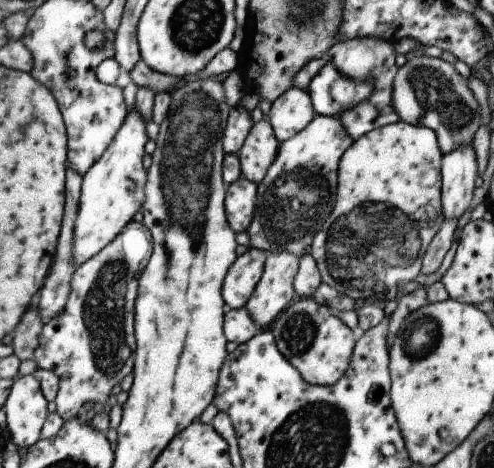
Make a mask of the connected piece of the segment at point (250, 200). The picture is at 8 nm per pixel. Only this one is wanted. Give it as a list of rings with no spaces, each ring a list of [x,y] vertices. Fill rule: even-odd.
[[[241,176],[232,181],[225,194],[226,218],[235,233],[247,230],[256,208],[257,184]]]

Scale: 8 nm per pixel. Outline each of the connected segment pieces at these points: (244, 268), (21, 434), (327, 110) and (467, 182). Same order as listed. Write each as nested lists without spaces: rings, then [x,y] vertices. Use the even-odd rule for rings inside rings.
[[[249,248],[237,256],[223,282],[222,296],[227,309],[245,306],[262,278],[269,253],[262,249]]]
[[[34,375],[14,378],[10,394],[4,403],[11,440],[19,448],[36,444],[40,439],[49,402],[42,394],[40,382]]]
[[[327,62],[310,81],[308,91],[312,99],[312,107],[319,115],[338,115],[346,109],[332,98],[331,86],[340,74],[332,63]]]
[[[473,144],[444,153],[441,158],[441,203],[446,219],[458,219],[468,208],[478,176],[478,161]]]

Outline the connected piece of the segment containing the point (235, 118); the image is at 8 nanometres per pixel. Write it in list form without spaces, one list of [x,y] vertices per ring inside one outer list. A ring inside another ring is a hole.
[[[231,107],[227,116],[227,125],[222,144],[226,153],[237,153],[244,144],[253,127],[251,110],[244,107]]]

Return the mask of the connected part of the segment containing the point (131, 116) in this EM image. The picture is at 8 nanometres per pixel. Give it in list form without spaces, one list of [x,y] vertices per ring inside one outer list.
[[[135,108],[127,111],[125,122],[118,129],[113,143],[107,151],[88,169],[82,177],[81,195],[79,198],[78,212],[74,227],[74,260],[75,265],[80,266],[89,258],[98,254],[109,242],[119,235],[119,232],[140,212],[145,199],[145,186],[147,183],[147,170],[142,165],[144,160],[144,145],[148,142],[146,135],[147,120]]]

